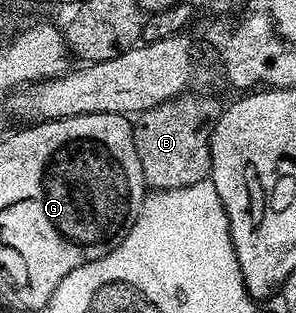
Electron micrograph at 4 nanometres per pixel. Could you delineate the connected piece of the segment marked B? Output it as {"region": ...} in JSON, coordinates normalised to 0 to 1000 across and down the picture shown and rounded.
{"region":[[[652,304],[568,319],[459,374],[449,403],[456,479],[470,492],[470,530],[483,530],[483,569],[507,604],[537,613],[591,607],[709,572],[706,457],[753,345],[706,307]]]}

